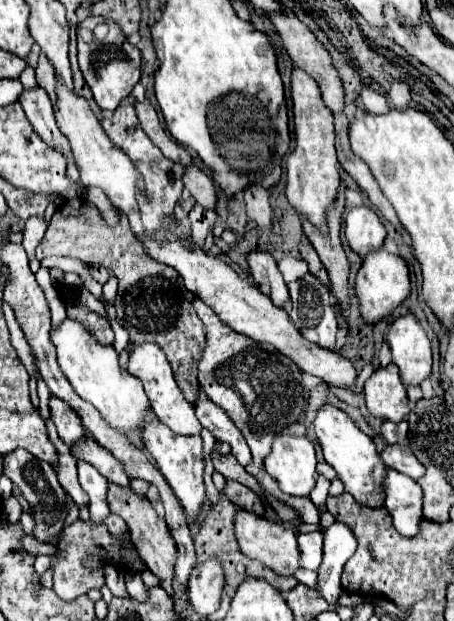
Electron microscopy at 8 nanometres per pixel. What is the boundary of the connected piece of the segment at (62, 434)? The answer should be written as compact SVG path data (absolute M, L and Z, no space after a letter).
M51 396L49 408L51 408L51 418L53 418L55 426L57 426L59 438L61 438L69 448L85 442L85 434L83 434L81 420L79 420L79 416L77 416L69 406L65 406L59 398L53 398L53 396Z

